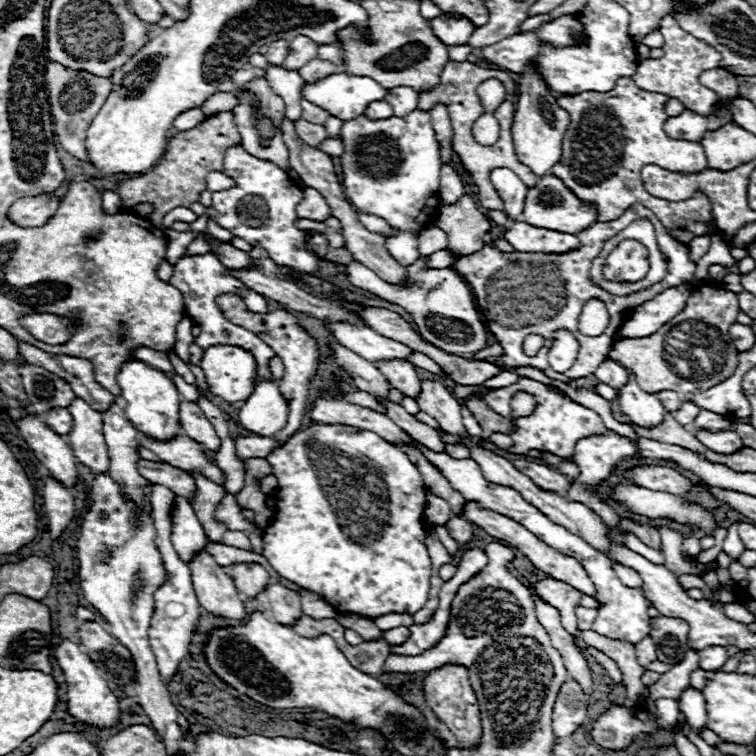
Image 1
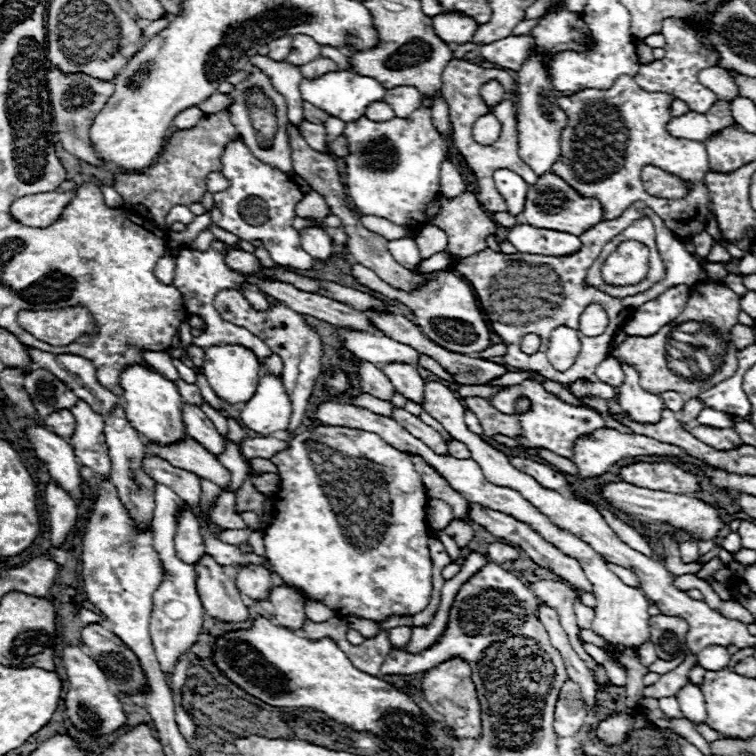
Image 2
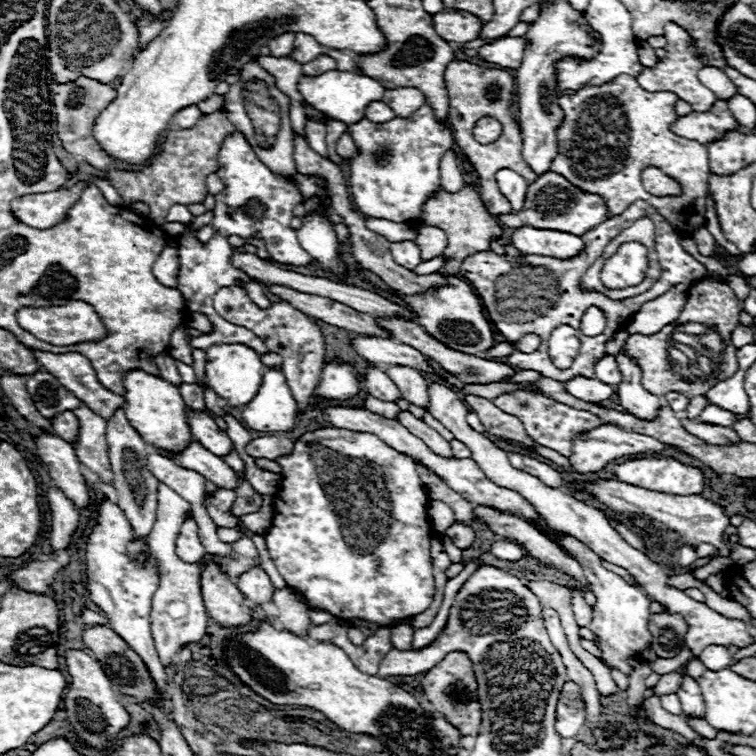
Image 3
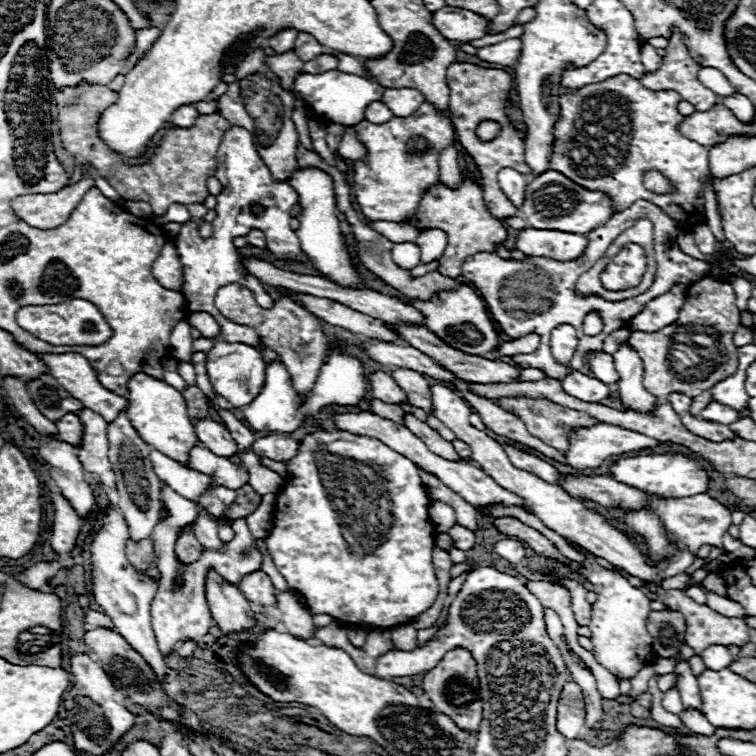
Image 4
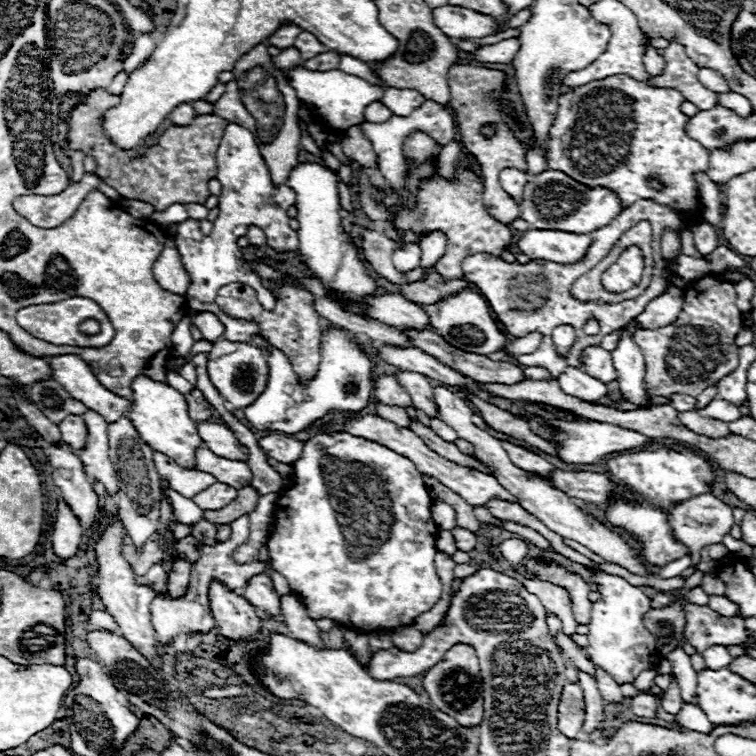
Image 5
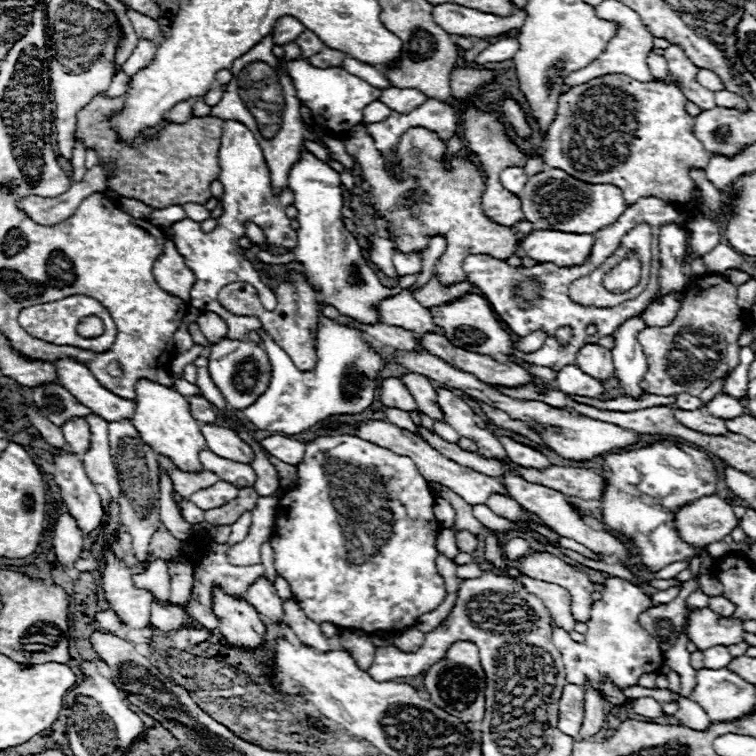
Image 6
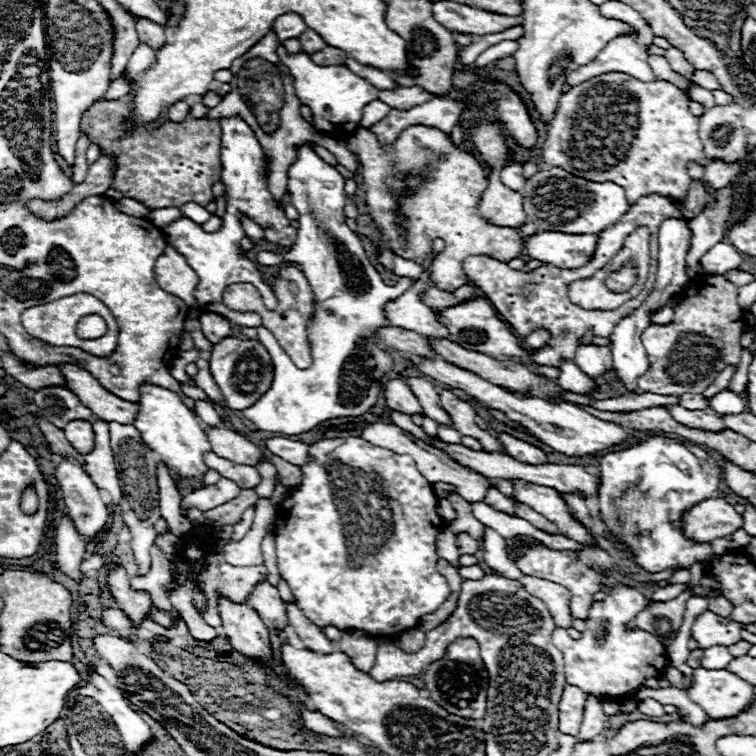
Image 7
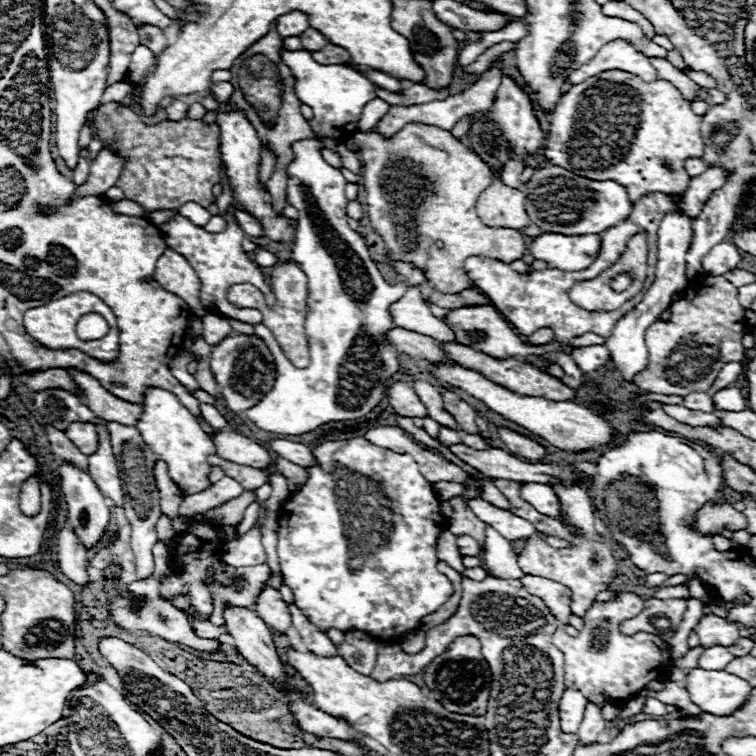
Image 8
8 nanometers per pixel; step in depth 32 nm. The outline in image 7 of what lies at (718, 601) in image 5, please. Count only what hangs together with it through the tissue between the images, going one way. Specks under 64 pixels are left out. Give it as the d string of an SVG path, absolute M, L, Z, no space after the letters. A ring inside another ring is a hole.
M714 596L712 600L709 600L708 609L712 612L718 612L720 616L730 616L730 612L732 612L732 608L734 608L734 604L732 602L728 602L726 598L722 598L722 596Z

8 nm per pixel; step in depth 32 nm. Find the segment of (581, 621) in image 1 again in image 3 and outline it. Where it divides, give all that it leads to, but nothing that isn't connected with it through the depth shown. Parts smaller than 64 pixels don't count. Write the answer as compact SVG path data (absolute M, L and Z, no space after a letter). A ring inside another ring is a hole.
M570 586L570 590L574 590L574 602L572 602L572 608L574 608L574 616L576 616L576 622L578 626L590 626L592 622L592 608L584 602L584 588L578 588L578 586Z

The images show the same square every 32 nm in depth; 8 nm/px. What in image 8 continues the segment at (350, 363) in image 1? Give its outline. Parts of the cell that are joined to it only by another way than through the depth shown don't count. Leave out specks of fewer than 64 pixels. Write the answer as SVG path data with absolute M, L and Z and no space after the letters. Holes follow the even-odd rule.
M396 382L390 388L390 404L392 408L400 414L400 416L408 416L408 418L428 418L428 410L422 404L422 400L418 398L418 394L414 392L414 388L406 382Z

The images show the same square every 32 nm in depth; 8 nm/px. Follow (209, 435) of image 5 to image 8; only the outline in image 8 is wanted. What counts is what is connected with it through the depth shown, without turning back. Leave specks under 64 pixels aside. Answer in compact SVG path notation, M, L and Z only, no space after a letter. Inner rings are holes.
M216 432L216 438L212 440L218 448L218 456L230 462L238 464L250 464L254 468L268 468L274 464L270 452L260 446L258 442L252 442L250 438L236 434L236 432Z

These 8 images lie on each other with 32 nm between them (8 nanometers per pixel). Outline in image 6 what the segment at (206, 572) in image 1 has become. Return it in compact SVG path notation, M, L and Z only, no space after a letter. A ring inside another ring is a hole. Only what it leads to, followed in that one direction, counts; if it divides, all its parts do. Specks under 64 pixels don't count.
M214 588L214 612L216 612L218 620L220 620L222 634L236 648L258 650L266 642L266 626L260 620L260 614L246 600L234 600L232 596L226 596L220 588Z

